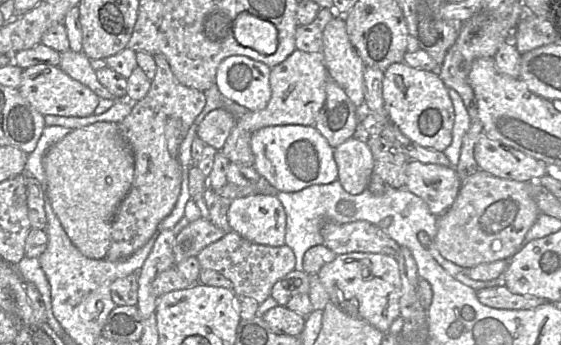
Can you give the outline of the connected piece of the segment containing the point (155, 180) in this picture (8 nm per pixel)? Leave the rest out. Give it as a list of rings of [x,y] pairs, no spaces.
[[[162,54],[154,55],[154,60],[156,73],[147,94],[118,123],[134,156],[134,175],[128,193],[113,216],[110,245],[104,257],[112,262],[125,260],[143,247],[175,207],[182,187],[178,149],[206,103],[205,92],[177,81]]]

